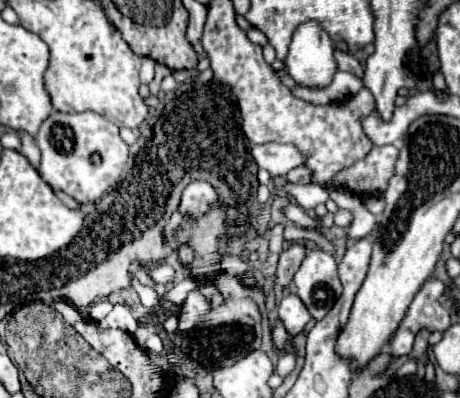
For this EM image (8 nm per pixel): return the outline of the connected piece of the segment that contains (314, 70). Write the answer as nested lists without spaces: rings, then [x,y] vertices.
[[[314,20],[298,24],[286,56],[288,74],[302,86],[308,88],[324,88],[332,82],[338,66],[334,60],[334,46]]]

